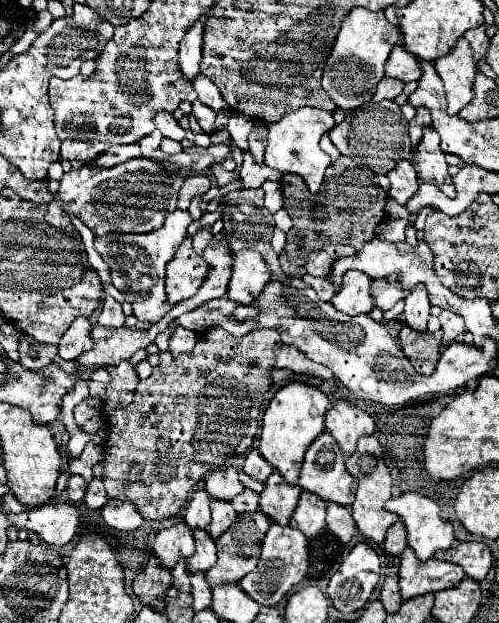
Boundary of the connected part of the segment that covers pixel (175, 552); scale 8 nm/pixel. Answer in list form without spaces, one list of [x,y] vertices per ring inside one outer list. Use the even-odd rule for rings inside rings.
[[[178,522],[172,528],[162,528],[154,540],[154,554],[166,568],[174,568],[180,558],[190,558],[194,554],[194,532]]]

